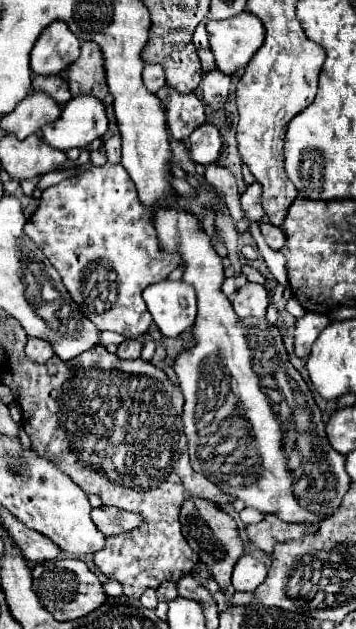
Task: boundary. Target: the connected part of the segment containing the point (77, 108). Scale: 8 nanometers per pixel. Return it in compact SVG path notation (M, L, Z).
M77 95L65 103L57 121L41 129L41 137L55 149L85 149L91 141L107 131L107 115L103 103L93 95Z

